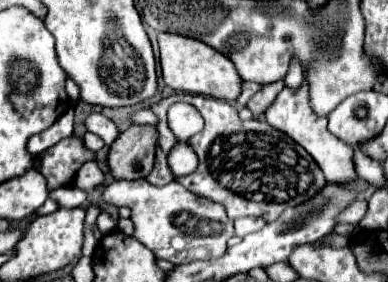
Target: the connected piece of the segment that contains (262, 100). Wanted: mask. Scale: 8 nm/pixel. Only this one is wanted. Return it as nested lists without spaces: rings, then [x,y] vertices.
[[[277,81],[277,83],[271,83],[271,85],[265,85],[249,103],[247,107],[253,111],[253,119],[263,119],[263,113],[265,113],[265,107],[269,103],[273,103],[273,99],[277,97],[277,93],[283,89],[283,81]]]

